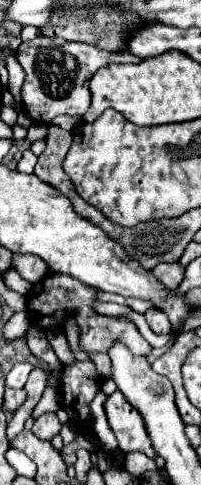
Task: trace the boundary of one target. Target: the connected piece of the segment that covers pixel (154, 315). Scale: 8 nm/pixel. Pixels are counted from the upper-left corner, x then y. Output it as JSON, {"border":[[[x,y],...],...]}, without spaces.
{"border":[[[149,309],[145,313],[145,319],[149,323],[149,327],[155,333],[169,333],[171,325],[169,325],[169,317],[165,317],[165,313],[161,313],[161,309]]]}

